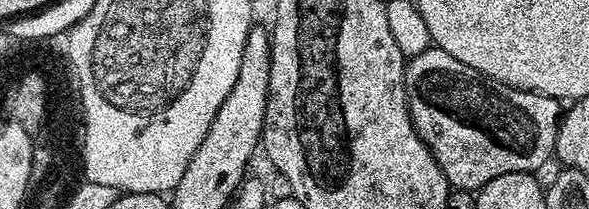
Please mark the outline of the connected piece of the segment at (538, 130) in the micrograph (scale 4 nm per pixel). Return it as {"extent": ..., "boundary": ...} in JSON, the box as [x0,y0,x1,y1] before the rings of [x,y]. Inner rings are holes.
{"extent":[404,48,564,192],"boundary":[[[437,48],[420,52],[407,61],[404,84],[412,124],[455,190],[477,192],[496,176],[538,172],[554,154],[558,124],[564,113],[559,99],[500,84]]]}

